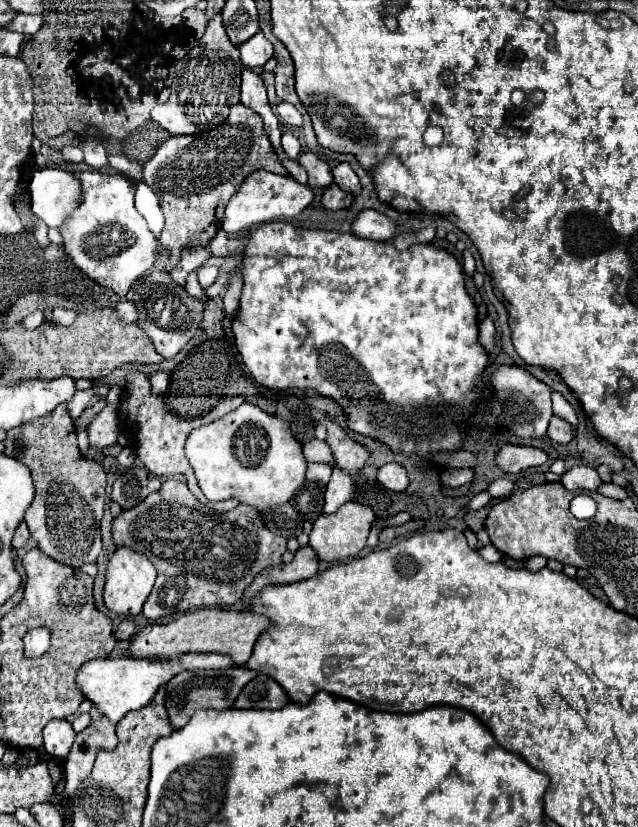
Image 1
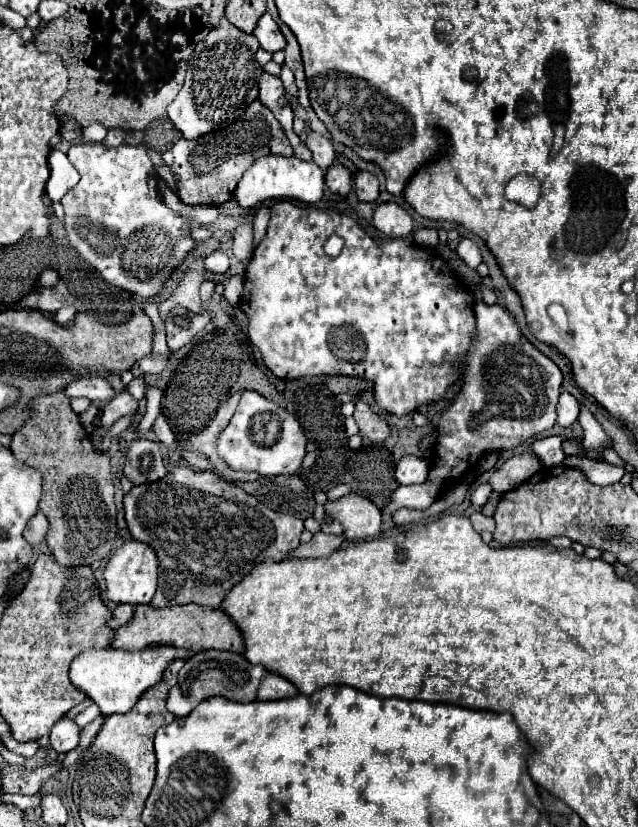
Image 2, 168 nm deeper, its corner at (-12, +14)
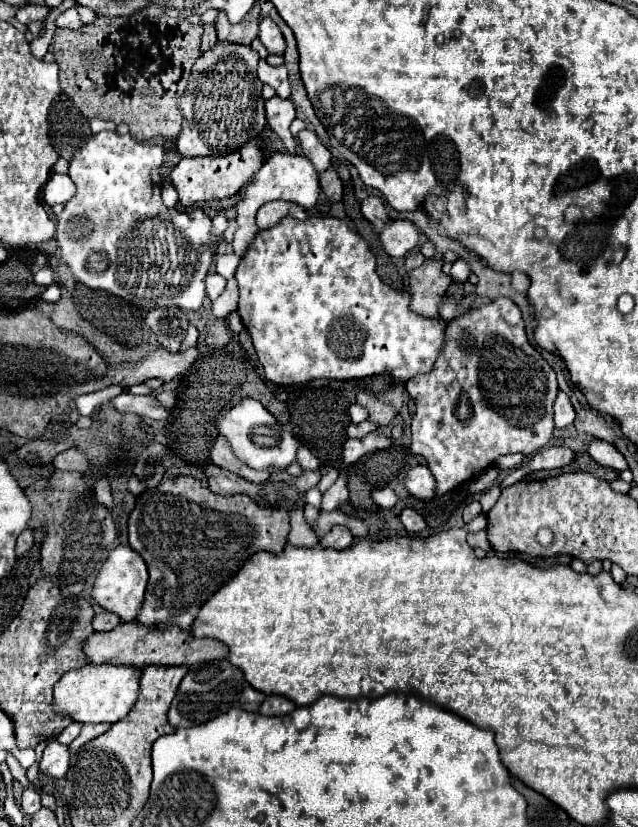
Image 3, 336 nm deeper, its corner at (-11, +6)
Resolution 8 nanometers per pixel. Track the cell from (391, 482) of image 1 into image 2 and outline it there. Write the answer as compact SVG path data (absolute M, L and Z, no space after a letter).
M406 454L400 458L398 466L396 466L396 480L400 484L424 484L428 478L428 462Z

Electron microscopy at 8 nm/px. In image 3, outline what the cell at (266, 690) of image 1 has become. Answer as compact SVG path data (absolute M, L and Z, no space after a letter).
M267 696L259 708L261 716L285 716L295 710L295 704L283 696Z

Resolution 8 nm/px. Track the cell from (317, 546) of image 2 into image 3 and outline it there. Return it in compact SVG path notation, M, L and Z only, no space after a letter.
M333 526L333 530L325 538L321 538L321 544L343 550L353 544L353 534L349 532L347 526Z

